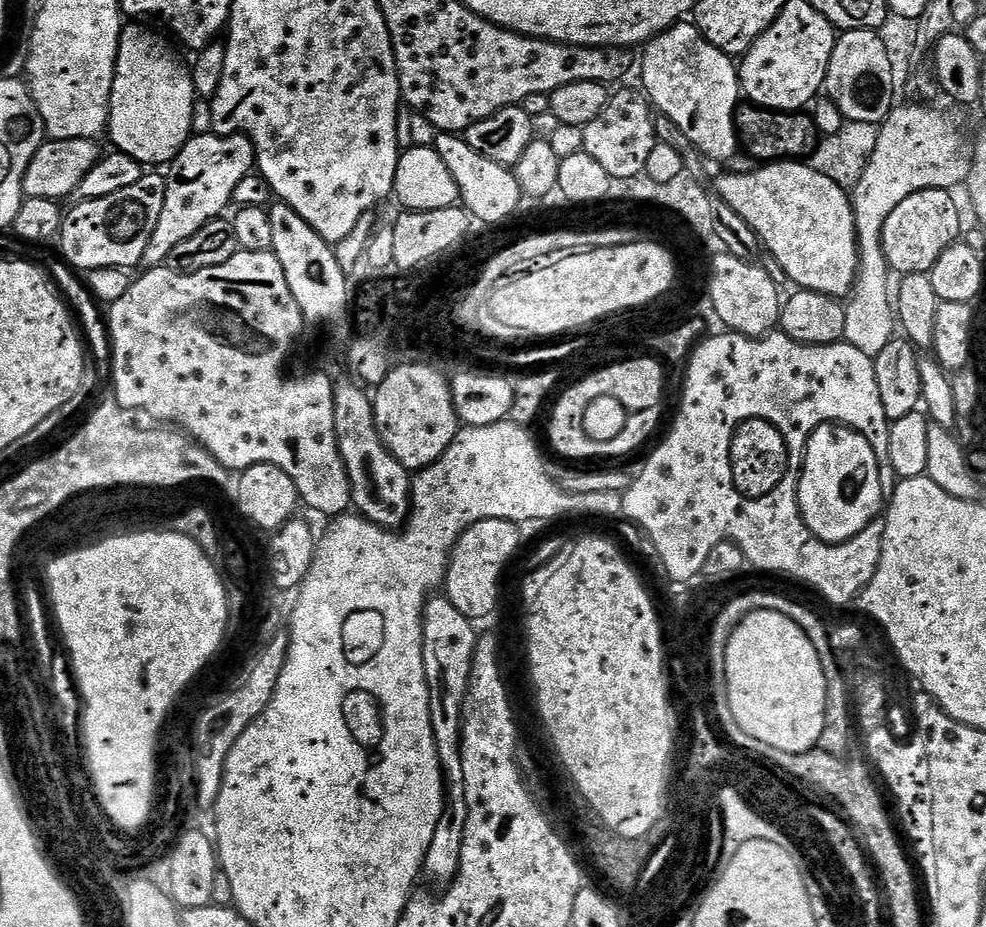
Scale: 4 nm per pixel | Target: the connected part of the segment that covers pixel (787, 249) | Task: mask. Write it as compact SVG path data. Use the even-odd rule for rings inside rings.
M781 160L756 166L753 172L732 172L716 180L714 192L758 235L767 255L773 256L797 289L844 298L856 283L860 251L856 241L856 209L846 188L811 168L806 162Z

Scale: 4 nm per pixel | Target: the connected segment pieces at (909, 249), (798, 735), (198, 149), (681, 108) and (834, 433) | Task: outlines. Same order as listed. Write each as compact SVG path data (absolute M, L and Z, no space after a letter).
M931 188L918 190L918 194L898 202L890 218L886 218L886 226L882 226L882 250L886 250L886 262L893 273L900 276L929 273L948 247L961 239L957 201L949 189Z
M761 606L758 611L742 618L734 634L730 634L730 642L726 646L724 683L734 719L742 730L746 730L746 734L750 734L750 738L758 738L758 742L766 742L766 746L782 750L784 754L811 752L819 745L826 726L826 674L818 658L818 650L814 650L810 638L806 638L800 625L795 624L786 613Z
M215 134L207 135L189 139L184 149L167 165L162 214L158 217L158 226L154 226L154 234L150 234L150 242L146 242L146 254L142 254L140 259L145 269L167 265L174 246L198 234L206 222L221 219L232 204L238 182L253 171L256 151L248 136L237 134L221 138Z
M681 22L666 29L664 32L660 32L653 40L648 41L643 45L642 52L644 57L639 57L638 60L638 76L640 72L640 80L642 85L642 91L645 96L648 97L653 109L659 115L670 118L670 122L674 122L674 126L678 126L678 130L682 130L682 134L686 134L686 138L690 138L690 142L693 146L700 151L701 157L707 158L708 156L712 160L732 160L736 156L736 148L738 152L738 137L736 134L736 105L741 103L742 93L740 91L740 73L737 65L734 63L733 57L727 56L722 50L718 50L718 46L714 46L708 41L699 30L696 29L695 23Z
M820 424L807 440L804 459L801 460L801 469L797 475L796 493L799 512L807 529L822 543L830 545L844 544L850 538L858 536L881 515L886 500L877 455L869 440L850 427L834 424Z

